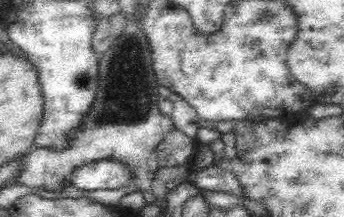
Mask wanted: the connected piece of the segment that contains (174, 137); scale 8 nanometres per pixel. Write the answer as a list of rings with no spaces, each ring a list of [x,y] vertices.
[[[176,128],[158,144],[152,166],[154,166],[154,170],[160,170],[166,166],[186,164],[188,166],[188,178],[190,178],[192,174],[198,174],[202,170],[202,168],[198,168],[198,170],[194,168],[194,158],[198,154],[198,148],[200,148],[200,142],[194,136]]]

